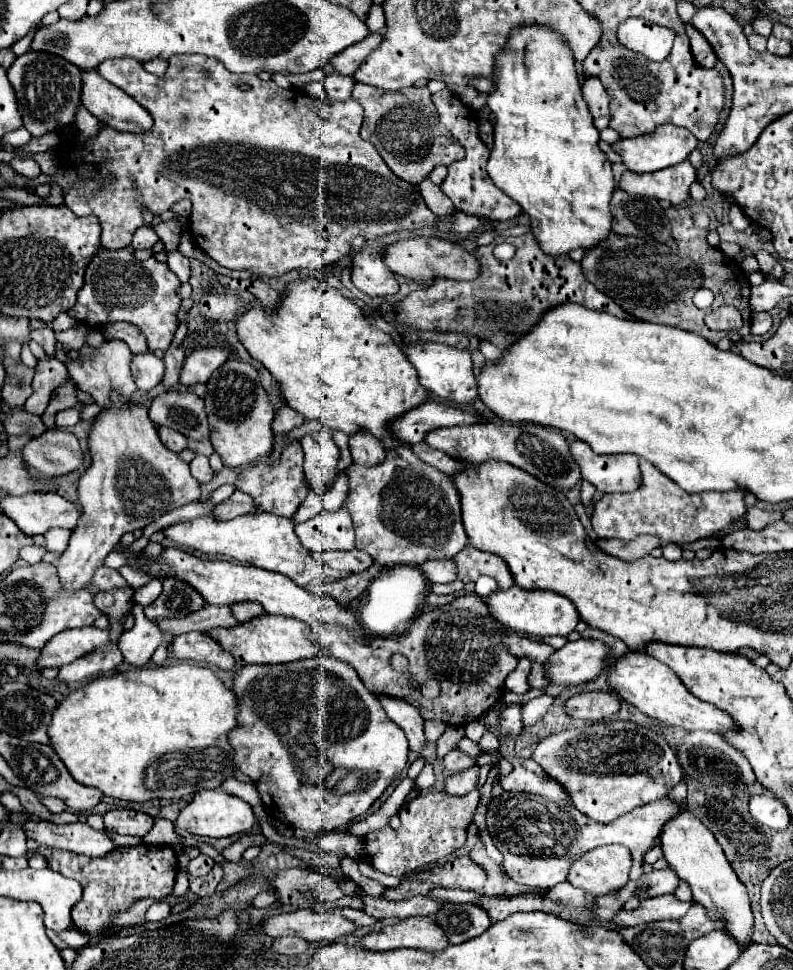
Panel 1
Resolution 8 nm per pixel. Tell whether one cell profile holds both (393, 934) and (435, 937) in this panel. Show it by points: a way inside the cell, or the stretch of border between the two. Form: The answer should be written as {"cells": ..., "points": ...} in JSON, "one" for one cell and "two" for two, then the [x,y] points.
{"cells":"one","points":[[414,932]]}

